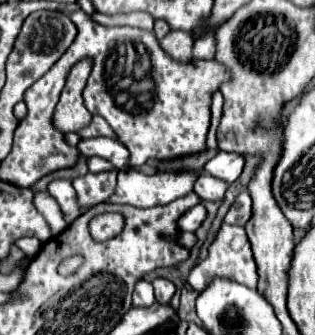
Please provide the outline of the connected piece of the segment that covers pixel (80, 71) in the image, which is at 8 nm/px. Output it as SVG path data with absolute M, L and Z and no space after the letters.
M82 60L68 74L68 82L64 88L66 98L58 102L56 116L54 116L54 124L58 130L62 128L62 132L80 132L92 120L92 114L82 104L82 90L86 86L90 66L92 64L88 60Z

